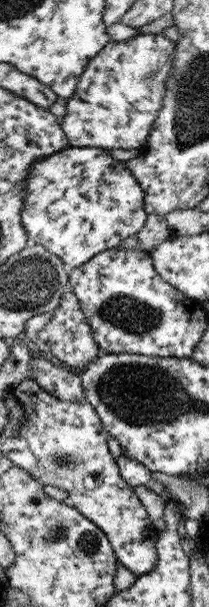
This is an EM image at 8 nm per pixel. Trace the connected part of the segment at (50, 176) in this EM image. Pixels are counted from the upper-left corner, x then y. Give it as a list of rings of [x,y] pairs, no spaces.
[[[71,146],[40,159],[38,163],[34,161],[30,170],[20,222],[24,224],[30,241],[46,247],[50,254],[60,257],[72,267],[80,267],[98,253],[120,247],[127,237],[138,233],[148,219],[148,212],[144,210],[144,191],[126,163],[116,161],[108,150]]]

